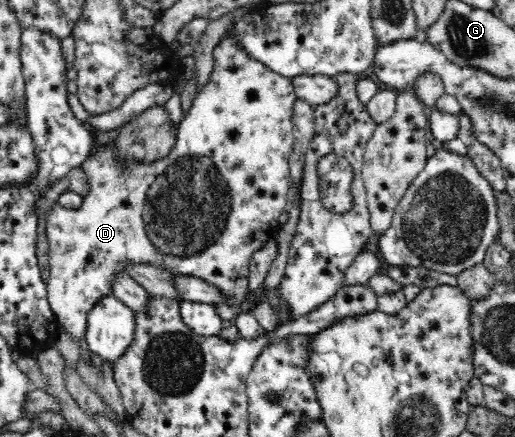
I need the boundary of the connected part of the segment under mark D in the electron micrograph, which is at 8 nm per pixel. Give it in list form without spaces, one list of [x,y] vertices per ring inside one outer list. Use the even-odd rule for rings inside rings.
[[[223,37],[223,41],[214,49],[214,70],[211,72],[210,80],[196,93],[192,101],[191,109],[177,127],[176,139],[170,153],[163,159],[148,163],[137,164],[131,168],[121,168],[117,160],[117,152],[111,145],[97,147],[92,151],[90,158],[82,165],[82,170],[87,174],[90,185],[90,192],[83,196],[81,207],[76,210],[68,210],[58,203],[51,205],[45,217],[45,236],[48,240],[49,268],[47,279],[48,303],[53,311],[56,321],[61,330],[66,332],[73,339],[83,339],[85,327],[87,327],[87,315],[94,309],[95,303],[103,295],[111,294],[113,276],[122,272],[122,262],[147,263],[151,266],[159,266],[163,270],[169,270],[171,274],[183,274],[195,277],[209,283],[212,287],[219,288],[224,295],[224,303],[239,314],[250,309],[254,304],[256,293],[249,288],[249,273],[251,273],[251,259],[255,251],[260,251],[269,241],[277,238],[281,223],[279,215],[285,213],[287,207],[287,193],[291,187],[291,176],[289,171],[289,153],[295,141],[293,129],[293,109],[298,97],[292,84],[292,79],[271,71],[271,68],[264,66],[259,60],[251,58],[245,53],[245,49],[239,46],[236,41],[230,41]]]

